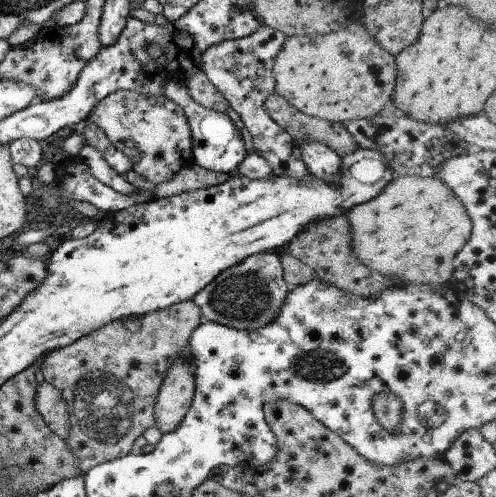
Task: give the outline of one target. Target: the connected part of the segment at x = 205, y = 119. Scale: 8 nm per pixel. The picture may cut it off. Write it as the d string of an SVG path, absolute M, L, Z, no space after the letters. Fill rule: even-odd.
M167 80L162 85L163 96L169 101L172 101L176 106L181 108L187 120L191 134L191 155L196 166L202 167L207 171L214 171L224 174L229 174L233 169L238 168L238 165L246 158L247 148L243 143L241 134L238 132L237 121L228 118L228 115L218 111L213 111L199 104L196 104L188 94L188 89L182 82L176 80Z

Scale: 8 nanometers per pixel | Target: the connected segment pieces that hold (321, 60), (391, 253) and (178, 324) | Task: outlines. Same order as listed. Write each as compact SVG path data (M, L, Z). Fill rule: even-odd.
M350 23L346 26L346 28L338 29L337 31L332 31L323 35L287 37L284 41L284 44L281 46L280 52L276 55L272 67L274 92L278 96L281 96L281 98L283 98L292 108L295 108L298 112L311 117L316 117L317 119L341 124L345 123L346 121L351 121L352 119L371 119L376 115L384 113L384 109L386 109L392 101L397 71L394 58L395 57L389 55L383 48L379 47L379 44L377 44L377 42L375 42L375 40L372 38L372 34L369 33L361 23Z
M405 174L392 178L383 191L345 213L352 232L352 254L369 271L393 276L398 283L450 283L455 254L470 238L472 225L461 202L437 177Z
M191 300L140 317L141 327L136 333L129 332L121 320L113 320L68 346L50 351L42 360L44 382L54 387L65 402L70 434L64 442L82 474L100 463L126 456L134 440L146 428L155 426L152 412L166 371L186 355L191 332L202 322L199 308Z

